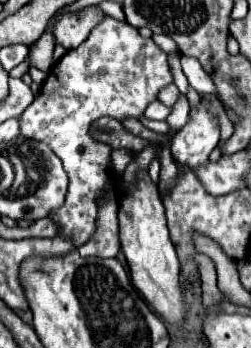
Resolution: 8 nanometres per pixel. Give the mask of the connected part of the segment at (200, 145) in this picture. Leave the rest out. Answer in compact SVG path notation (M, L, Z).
M201 99L197 107L191 107L189 121L173 135L171 155L187 167L207 163L211 149L219 143L219 123L209 115L209 101Z

